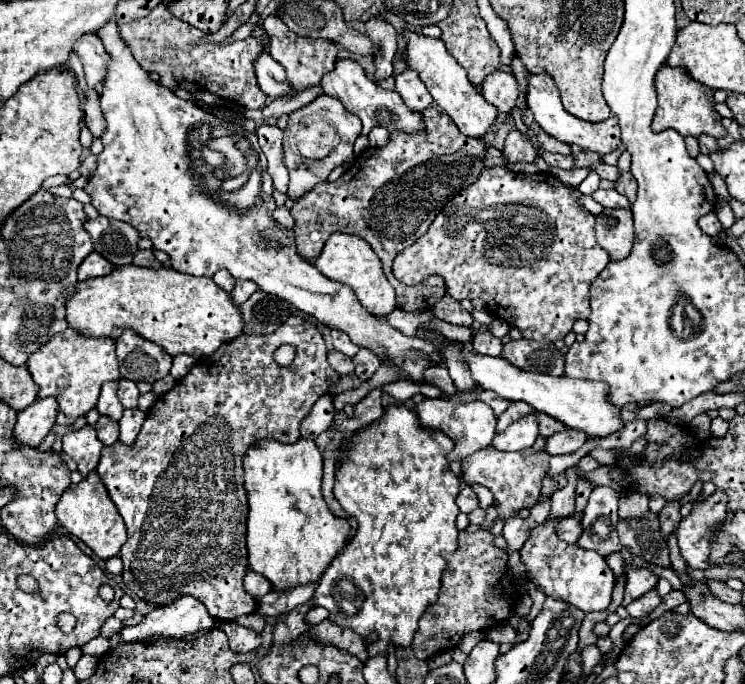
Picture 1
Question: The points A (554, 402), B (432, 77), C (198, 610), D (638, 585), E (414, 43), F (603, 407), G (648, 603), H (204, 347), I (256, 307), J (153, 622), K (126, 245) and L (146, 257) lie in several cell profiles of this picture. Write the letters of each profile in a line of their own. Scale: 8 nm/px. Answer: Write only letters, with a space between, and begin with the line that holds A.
A F
B E
C J
D
G
H
I
K
L

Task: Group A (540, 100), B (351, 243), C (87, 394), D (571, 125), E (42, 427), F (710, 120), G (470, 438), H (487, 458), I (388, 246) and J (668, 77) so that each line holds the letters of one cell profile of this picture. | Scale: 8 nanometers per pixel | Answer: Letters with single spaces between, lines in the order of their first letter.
A D
B
C
E
F J
G
H
I

